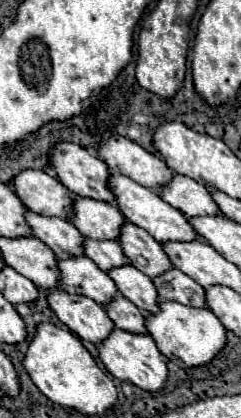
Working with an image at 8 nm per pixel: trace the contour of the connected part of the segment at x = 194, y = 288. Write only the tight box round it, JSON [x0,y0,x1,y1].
[153,268,205,306]

